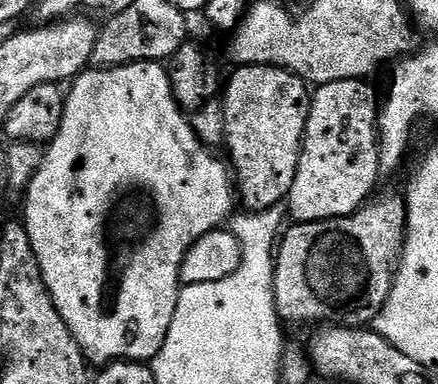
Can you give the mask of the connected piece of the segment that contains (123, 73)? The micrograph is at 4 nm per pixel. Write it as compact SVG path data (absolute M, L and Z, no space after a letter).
M136 62L115 68L91 67L69 85L66 109L60 130L45 149L46 157L36 170L29 188L24 193L26 216L24 223L32 250L40 262L42 277L50 291L52 302L64 318L68 330L82 348L82 355L91 365L105 366L119 360L150 362L164 346L164 338L172 326L176 314L176 302L180 291L178 268L184 262L191 246L214 228L223 227L231 219L236 208L236 188L232 183L232 172L225 159L217 160L211 149L202 144L190 129L187 113L174 101L170 73L158 62Z

